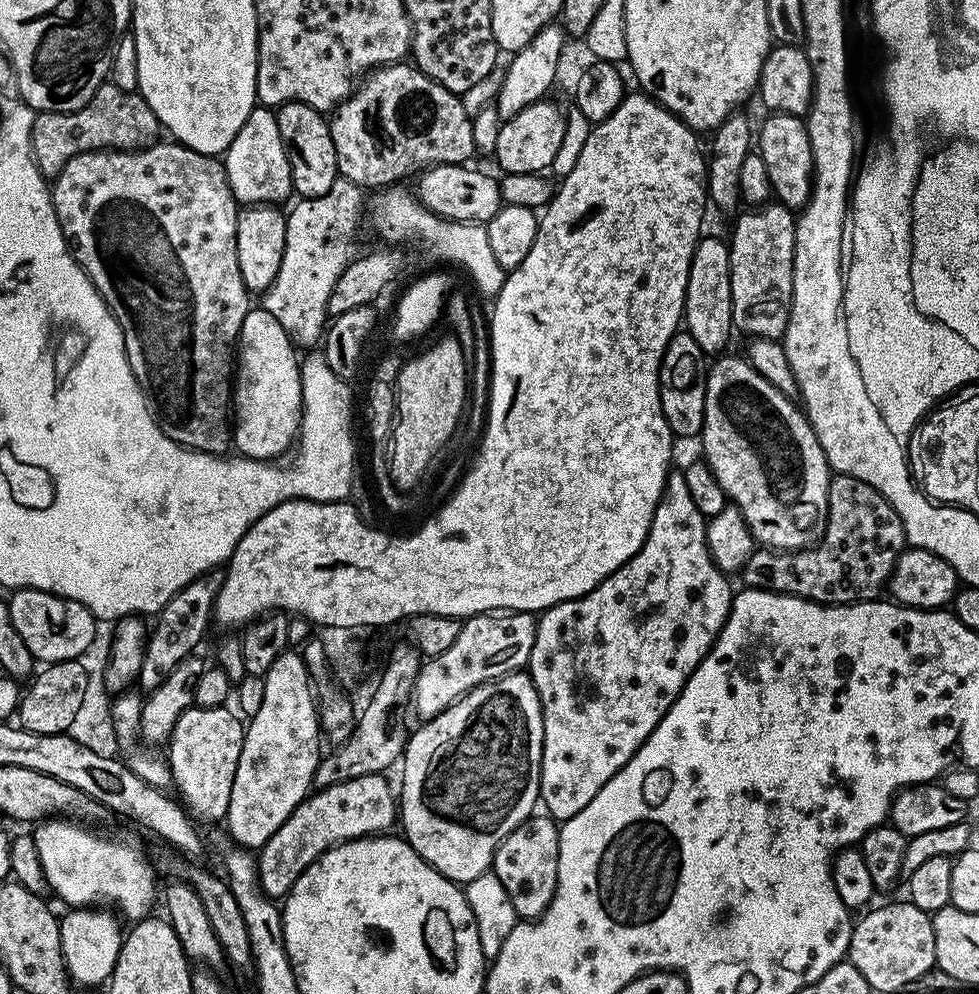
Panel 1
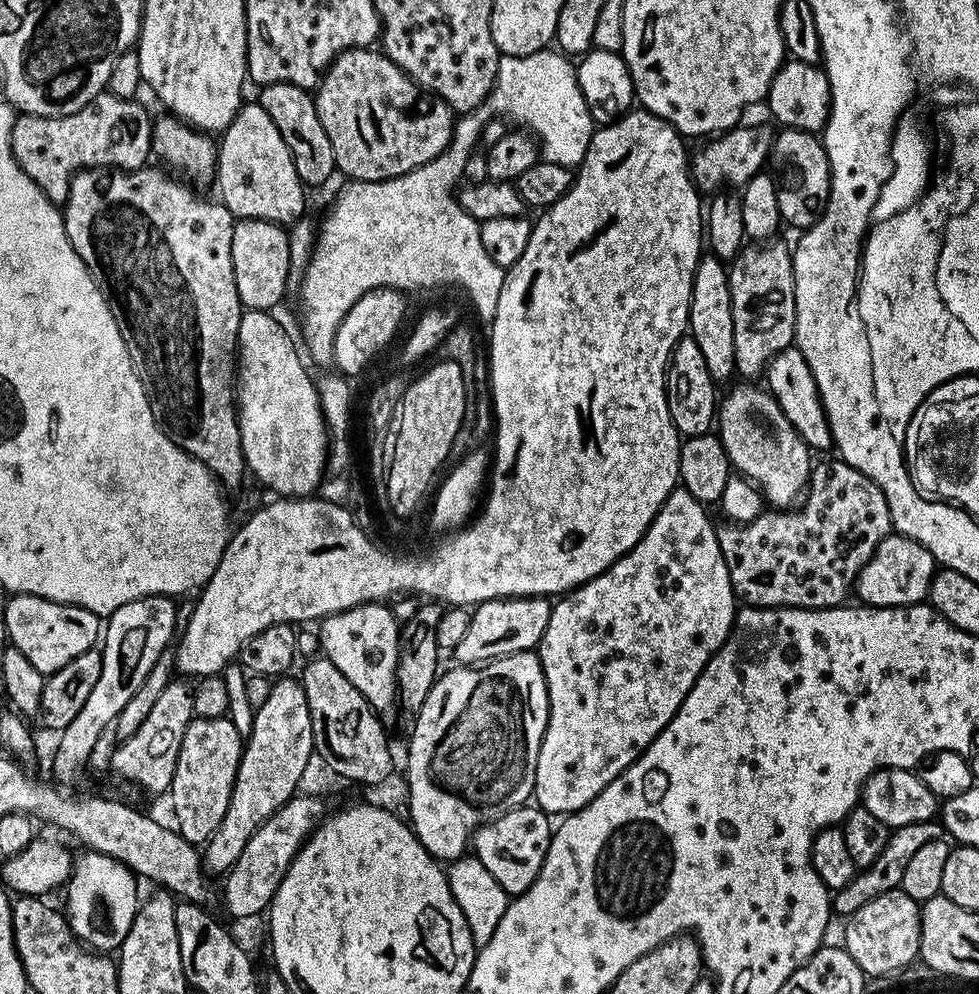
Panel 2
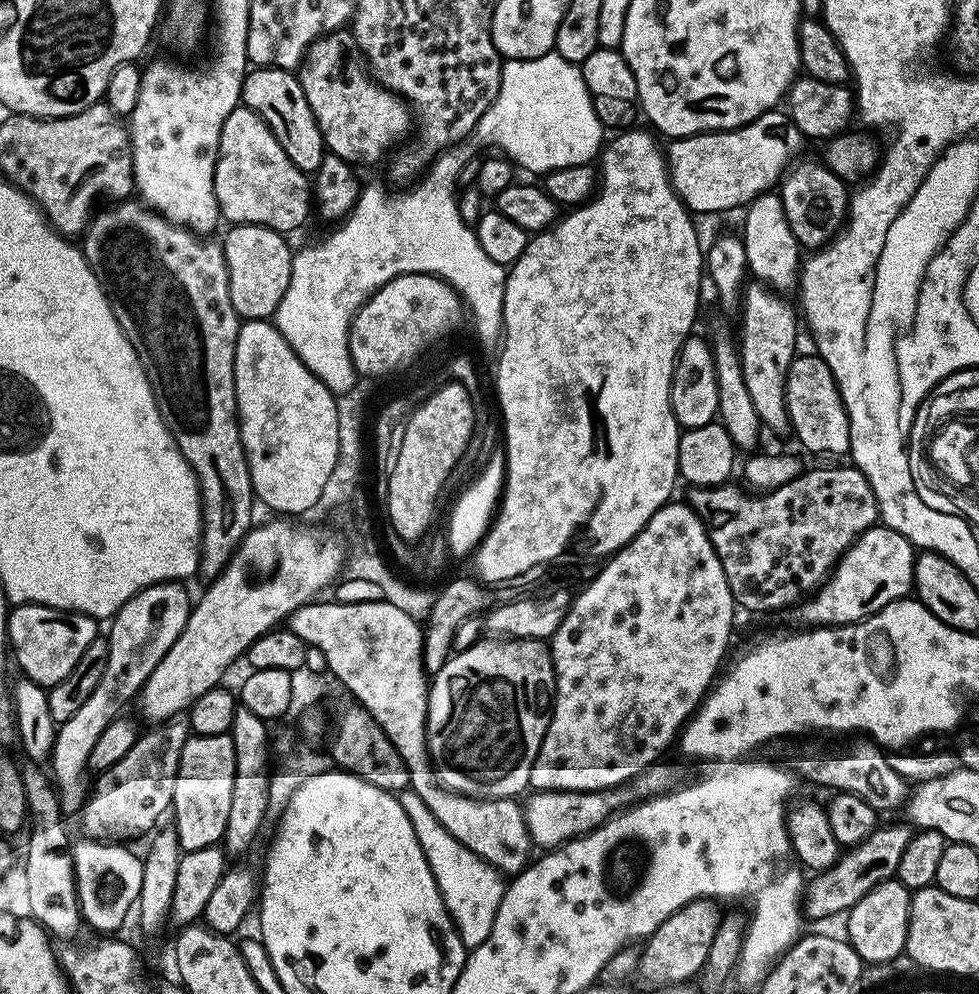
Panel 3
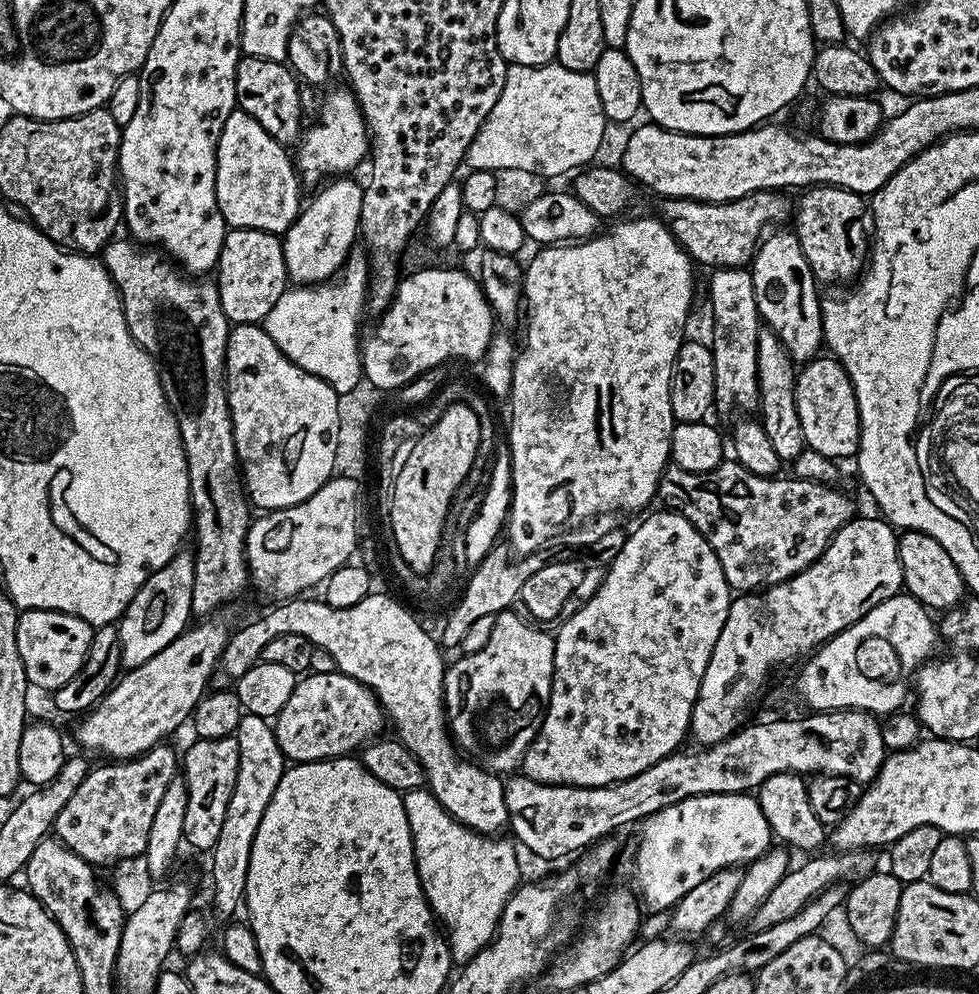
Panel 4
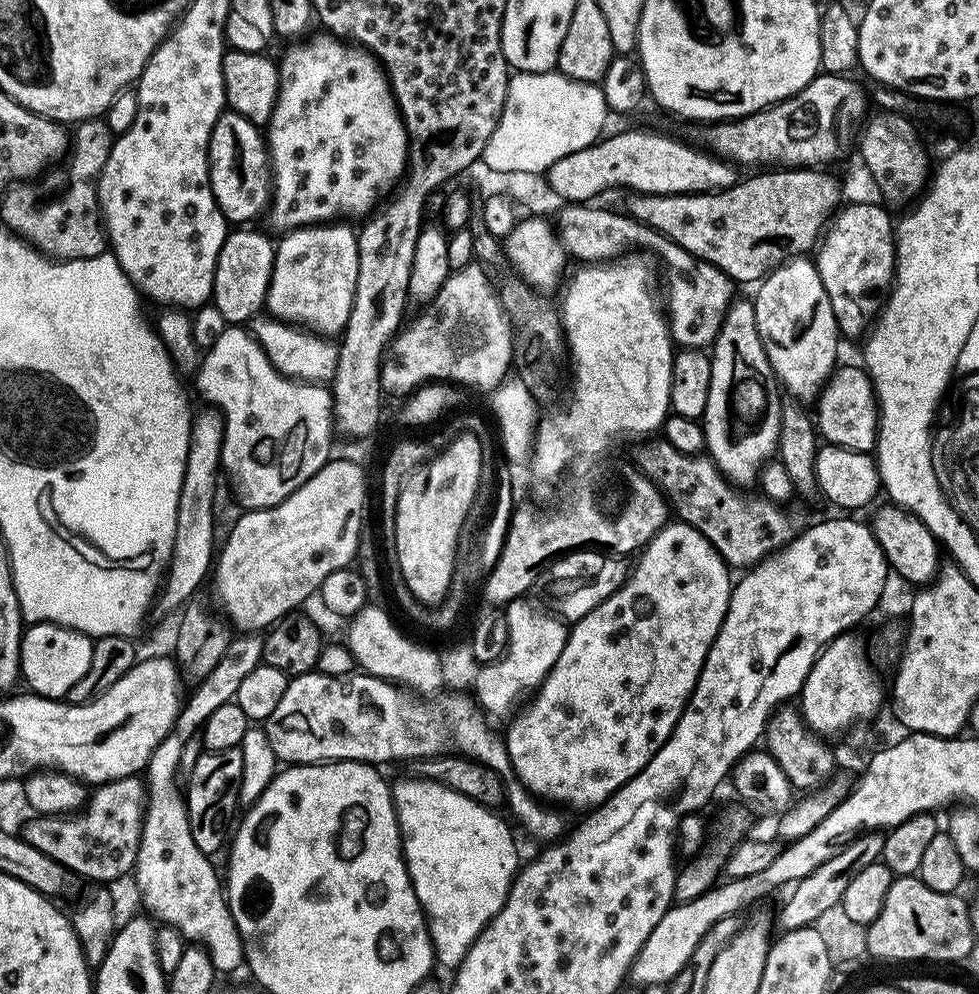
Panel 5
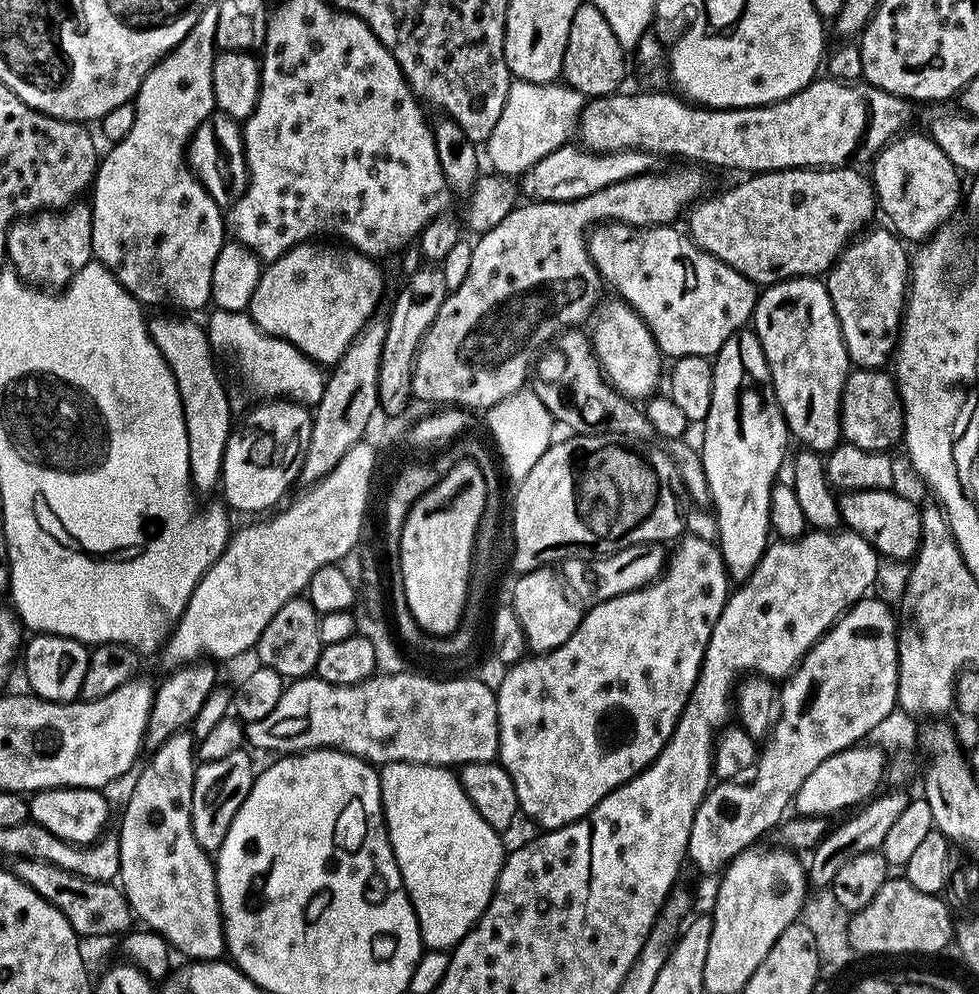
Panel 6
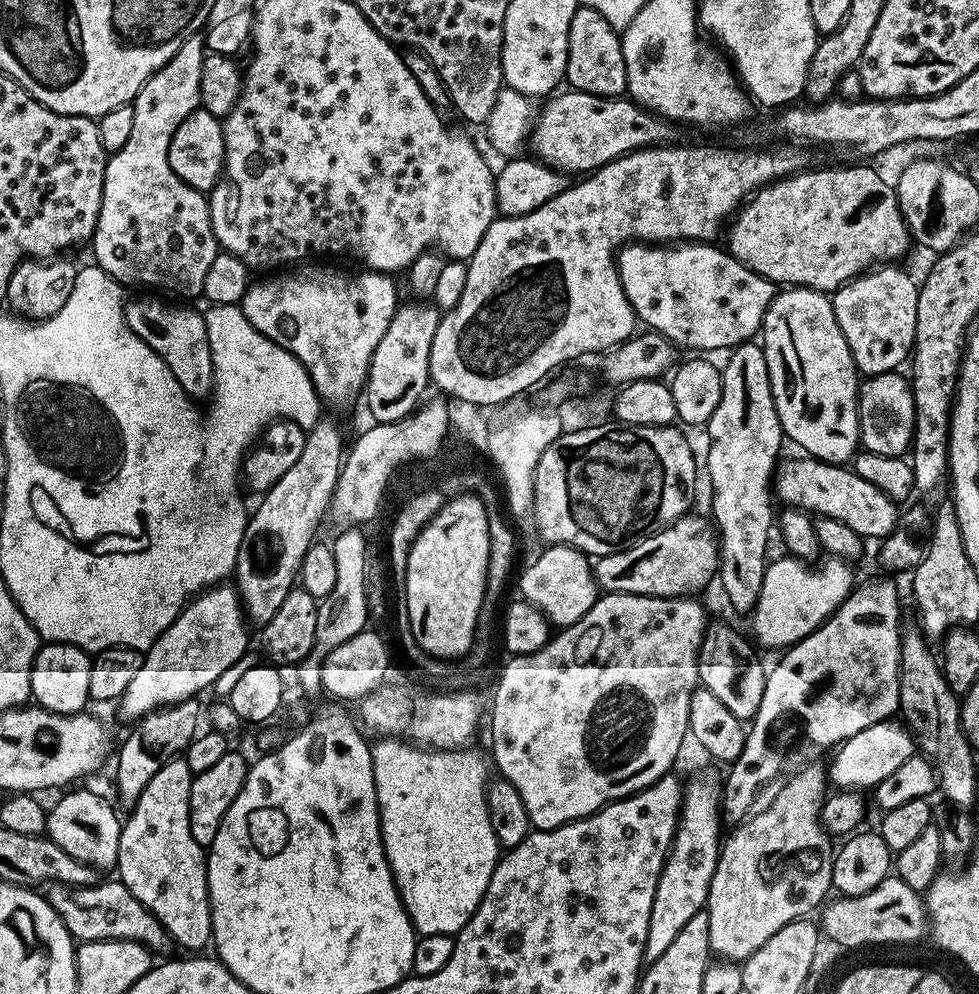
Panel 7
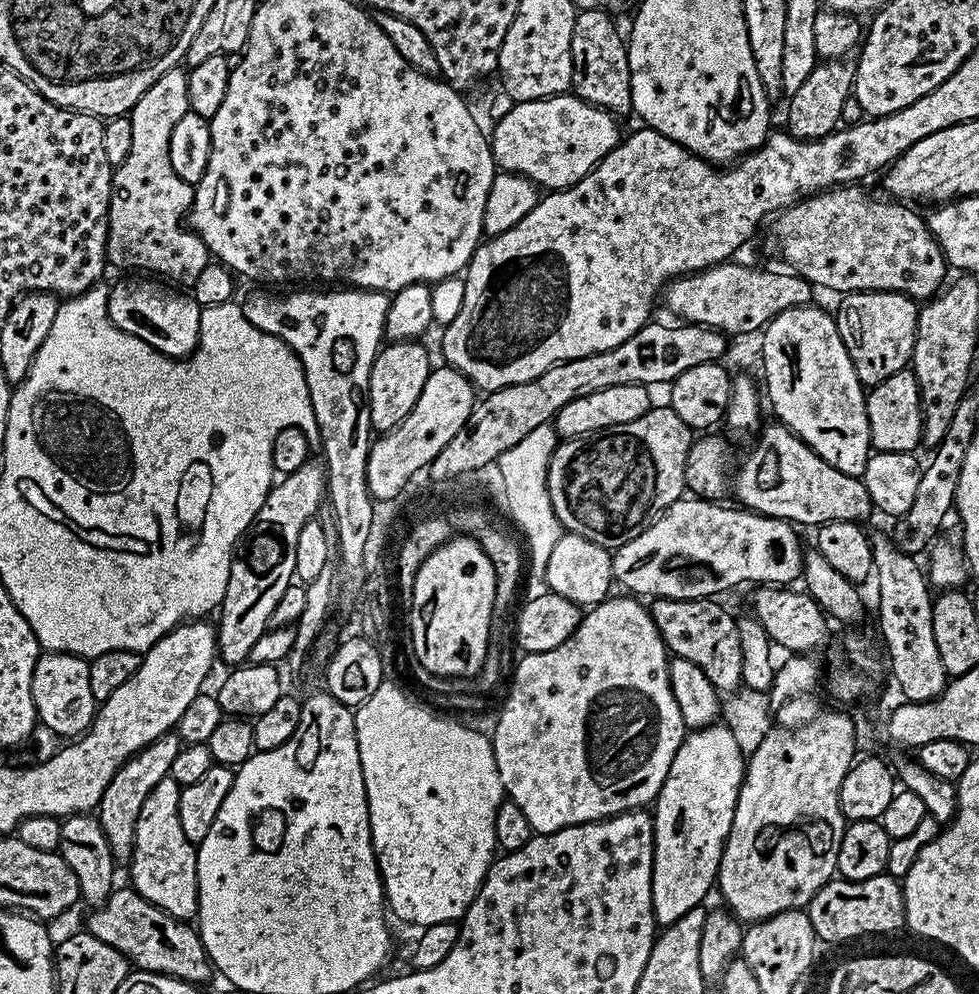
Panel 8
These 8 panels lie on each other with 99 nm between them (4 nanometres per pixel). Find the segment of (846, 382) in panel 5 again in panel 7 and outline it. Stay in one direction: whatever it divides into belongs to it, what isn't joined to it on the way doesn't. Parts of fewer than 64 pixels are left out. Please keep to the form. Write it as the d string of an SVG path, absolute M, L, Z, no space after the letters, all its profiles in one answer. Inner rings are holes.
M903 371L869 376L859 385L856 409L860 419L860 448L874 454L904 456L911 449L914 434L914 394Z

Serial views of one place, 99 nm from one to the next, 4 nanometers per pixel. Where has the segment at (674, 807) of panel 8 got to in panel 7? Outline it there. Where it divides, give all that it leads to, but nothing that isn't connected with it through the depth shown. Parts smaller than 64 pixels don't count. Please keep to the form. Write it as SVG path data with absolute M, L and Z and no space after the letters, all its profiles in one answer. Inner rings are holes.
M696 776L692 781L683 785L684 799L680 806L680 822L672 836L672 847L668 849L668 856L664 860L664 869L658 878L658 886L654 894L654 906L650 910L650 926L646 930L646 946L644 947L645 961L651 962L662 958L662 954L678 938L682 926L694 918L694 914L705 911L708 902L710 882L714 878L716 863L720 857L722 847L722 832L720 836L720 793L722 791L718 780L712 776Z

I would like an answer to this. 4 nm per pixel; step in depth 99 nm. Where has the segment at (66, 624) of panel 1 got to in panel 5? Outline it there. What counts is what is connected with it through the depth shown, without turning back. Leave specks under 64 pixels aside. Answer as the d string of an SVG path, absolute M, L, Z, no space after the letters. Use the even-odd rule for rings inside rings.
M28 624L24 629L20 651L23 683L28 683L35 695L44 696L47 700L67 697L70 686L74 686L74 682L78 682L78 678L82 678L90 666L93 643L93 637L60 624Z

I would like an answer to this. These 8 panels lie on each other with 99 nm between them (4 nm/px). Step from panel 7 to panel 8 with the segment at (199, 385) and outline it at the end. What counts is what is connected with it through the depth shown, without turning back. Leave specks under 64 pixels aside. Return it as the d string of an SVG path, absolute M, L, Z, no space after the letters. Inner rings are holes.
M124 278L108 288L108 317L130 336L142 338L154 350L173 358L187 358L200 341L200 313L197 300L156 278Z

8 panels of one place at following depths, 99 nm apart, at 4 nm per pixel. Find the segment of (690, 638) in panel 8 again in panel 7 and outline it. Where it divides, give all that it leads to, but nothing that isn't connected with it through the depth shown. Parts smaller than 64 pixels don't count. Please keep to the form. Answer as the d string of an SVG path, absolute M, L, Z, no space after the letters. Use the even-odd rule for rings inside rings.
M712 622L704 630L704 640L700 643L698 657L699 683L710 690L710 694L715 694L726 706L726 710L730 710L730 714L734 714L734 718L742 722L751 722L758 714L758 706L762 706L762 690L766 690L766 664L756 657L757 649L749 644L730 625Z

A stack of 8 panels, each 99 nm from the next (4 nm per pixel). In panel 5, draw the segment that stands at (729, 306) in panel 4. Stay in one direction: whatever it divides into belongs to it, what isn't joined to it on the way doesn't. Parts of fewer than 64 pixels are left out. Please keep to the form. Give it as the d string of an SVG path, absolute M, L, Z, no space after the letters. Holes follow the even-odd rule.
M740 298L733 299L731 306L727 310L726 318L723 319L722 326L719 327L719 332L716 335L716 340L711 347L710 355L711 362L711 380L710 380L710 393L707 398L706 410L702 417L701 424L704 432L704 445L705 451L709 456L709 459L713 460L716 467L725 477L727 477L732 483L738 486L748 486L759 477L759 470L773 457L776 452L778 434L781 430L781 410L783 408L782 399L780 400L780 388L778 381L775 377L775 372L769 364L768 355L765 352L764 343L761 342L760 335L757 330L757 314L755 303L751 300L740 300Z

